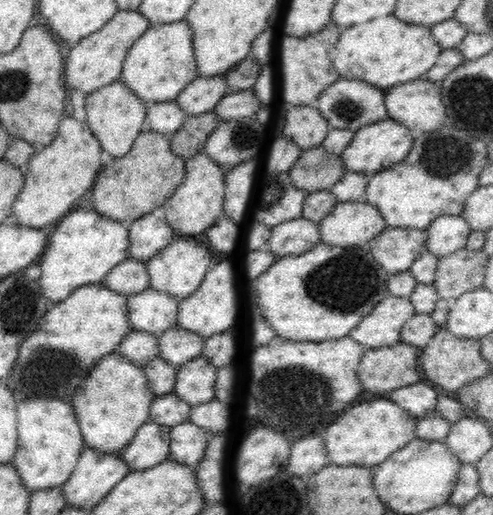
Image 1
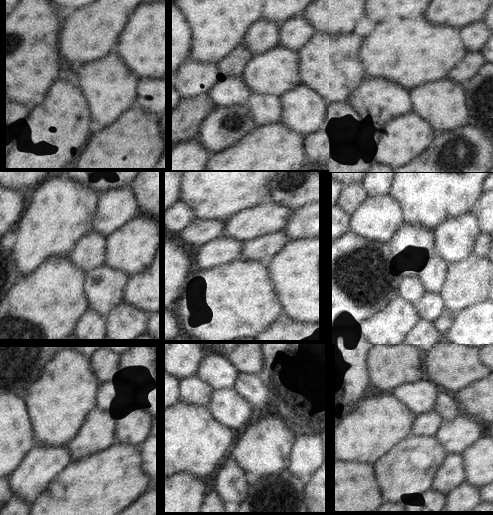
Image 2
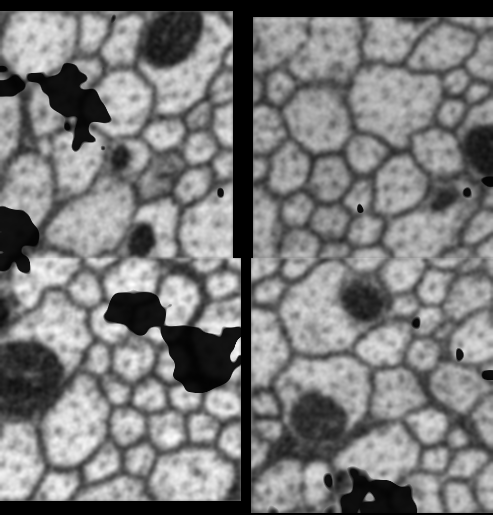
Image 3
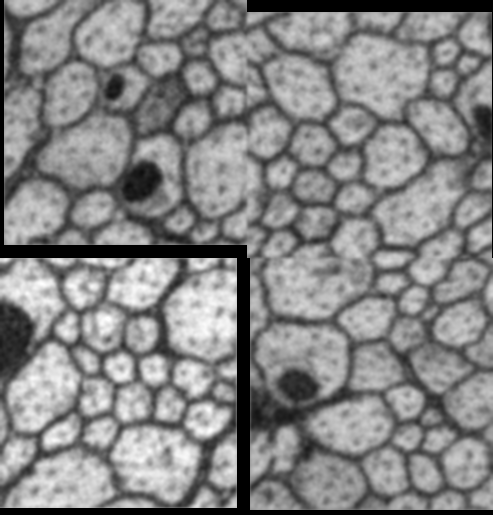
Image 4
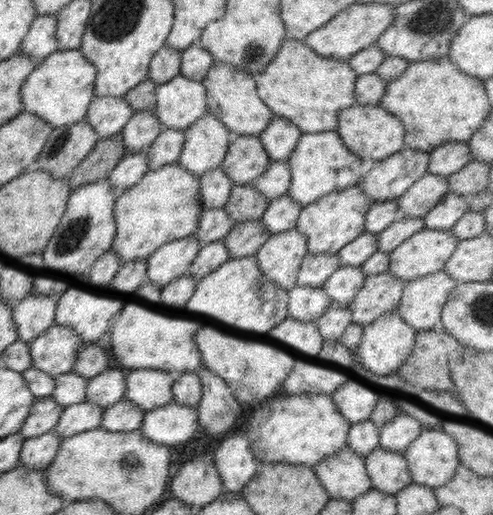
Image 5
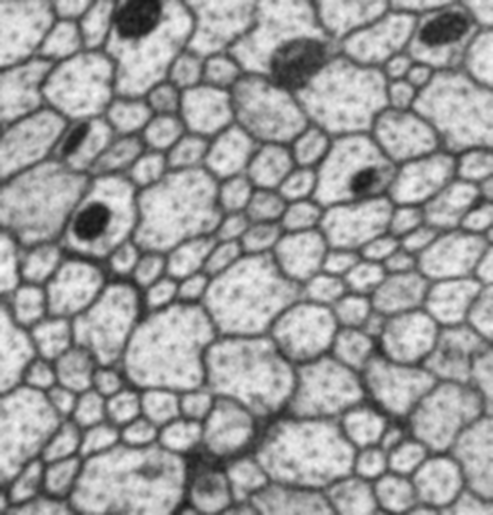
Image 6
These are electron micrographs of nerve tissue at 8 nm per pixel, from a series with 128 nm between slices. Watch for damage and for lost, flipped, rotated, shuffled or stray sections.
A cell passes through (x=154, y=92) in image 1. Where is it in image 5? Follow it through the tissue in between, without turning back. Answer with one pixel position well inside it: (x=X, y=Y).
(x=61, y=87)

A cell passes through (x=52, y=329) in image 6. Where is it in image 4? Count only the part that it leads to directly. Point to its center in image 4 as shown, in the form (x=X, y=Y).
(x=84, y=287)

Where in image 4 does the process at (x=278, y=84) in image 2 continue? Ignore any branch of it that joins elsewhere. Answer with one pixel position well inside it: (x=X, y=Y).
(x=239, y=59)

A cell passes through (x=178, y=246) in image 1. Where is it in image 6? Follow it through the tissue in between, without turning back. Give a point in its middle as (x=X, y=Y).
(x=75, y=287)

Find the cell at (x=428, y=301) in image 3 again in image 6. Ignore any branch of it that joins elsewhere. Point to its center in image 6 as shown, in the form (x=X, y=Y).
(x=362, y=279)

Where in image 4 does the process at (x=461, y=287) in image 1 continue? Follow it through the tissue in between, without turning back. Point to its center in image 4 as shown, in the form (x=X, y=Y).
(x=465, y=278)

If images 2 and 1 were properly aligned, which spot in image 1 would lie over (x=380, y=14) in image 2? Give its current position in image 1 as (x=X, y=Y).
(x=339, y=21)

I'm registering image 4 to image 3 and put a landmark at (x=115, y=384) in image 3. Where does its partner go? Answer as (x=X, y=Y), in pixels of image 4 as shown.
(x=95, y=345)

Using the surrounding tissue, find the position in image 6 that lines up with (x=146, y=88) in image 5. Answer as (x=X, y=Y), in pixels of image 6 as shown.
(x=178, y=84)

